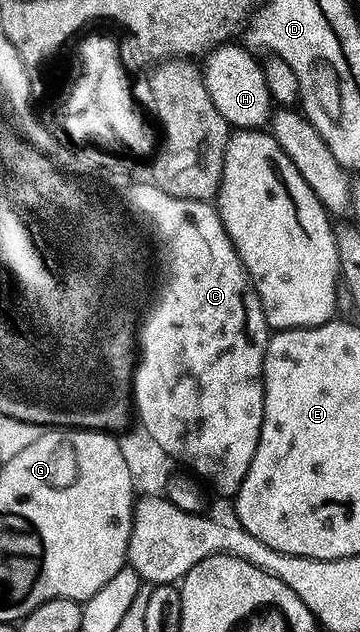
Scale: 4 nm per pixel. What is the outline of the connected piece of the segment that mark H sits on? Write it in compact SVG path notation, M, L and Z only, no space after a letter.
M234 44L219 45L217 49L210 50L205 58L204 76L208 95L212 95L216 111L220 111L220 115L224 115L226 122L235 130L262 129L271 120L272 114L272 100L263 66L248 50Z

